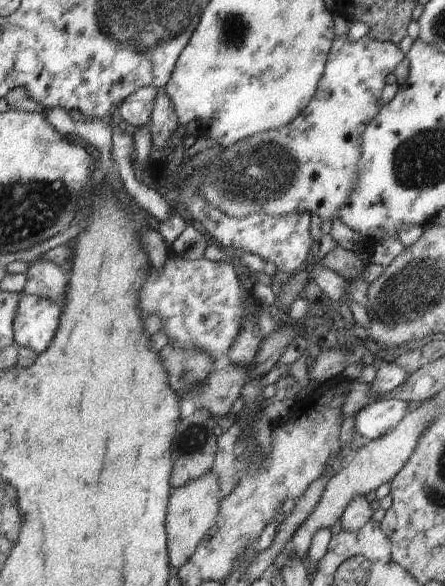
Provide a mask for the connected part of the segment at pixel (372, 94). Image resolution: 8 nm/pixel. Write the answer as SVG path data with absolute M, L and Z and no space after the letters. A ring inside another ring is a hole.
M346 34L335 36L326 57L323 73L321 74L321 78L319 78L318 88L315 90L315 94L313 94L313 98L311 98L309 105L305 106L305 109L301 111L295 119L291 120L287 125L280 127L278 130L254 135L245 141L237 142L229 147L221 147L220 154L207 167L193 169L188 166L189 158L184 157L176 169L177 173L173 182L165 180L169 193L172 195L175 190L182 190L182 182L185 181L192 187L195 187L196 192L201 189L204 199L209 202L212 207L216 207L217 210L223 211L225 215L232 218L245 217L257 212L264 213L265 215L283 215L294 211L306 211L309 214L316 214L321 220L332 220L337 217L338 209L347 203L346 199L352 192L352 184L356 178L355 170L357 160L359 159L361 151L360 137L367 122L371 121L373 116L378 112L380 106L377 105L377 100L384 86L384 78L393 71L403 57L404 56L397 46L389 42L376 42L375 40L369 39L367 36L363 36L356 42L350 42L347 39Z

